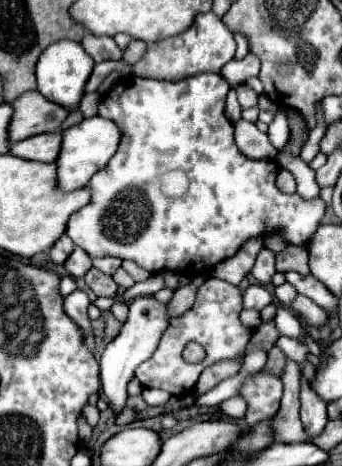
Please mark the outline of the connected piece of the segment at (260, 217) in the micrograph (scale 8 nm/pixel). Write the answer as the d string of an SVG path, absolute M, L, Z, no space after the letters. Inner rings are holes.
M198 73L198 75L192 75L184 81L156 81L156 79L140 79L140 77L124 77L120 79L100 101L98 105L98 115L104 117L104 119L110 119L114 121L120 131L122 131L122 141L120 141L120 147L116 151L116 155L110 159L110 163L100 171L96 173L88 187L92 189L92 201L82 207L80 211L76 211L70 221L68 221L68 229L66 229L66 235L80 247L84 249L92 259L94 257L106 257L106 255L112 255L112 257L120 257L120 259L132 259L136 261L142 269L150 271L150 273L158 273L158 271L164 271L164 269L170 269L170 271L180 271L180 273L196 273L196 271L202 271L202 269L208 269L208 267L214 267L218 265L220 261L232 257L248 239L252 237L264 237L264 235L270 235L270 233L280 233L290 245L300 245L300 247L306 247L308 241L312 239L316 227L320 225L320 219L324 215L324 201L318 197L318 199L310 199L310 201L304 201L300 195L284 195L274 183L276 183L276 173L278 173L278 165L274 161L254 161L254 159L248 159L246 155L242 155L238 151L238 147L234 145L234 129L232 129L232 123L226 119L224 115L224 105L226 105L226 95L230 91L230 85L224 81L224 77L220 77L218 73ZM172 169L182 169L190 181L188 185L188 191L184 193L184 197L166 197L162 191L160 191L160 175L166 173L166 171L172 171Z

